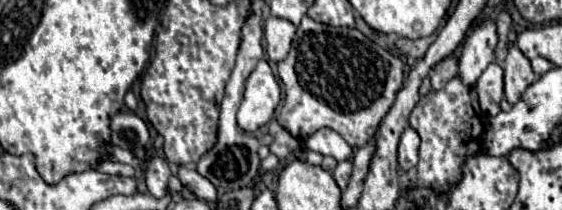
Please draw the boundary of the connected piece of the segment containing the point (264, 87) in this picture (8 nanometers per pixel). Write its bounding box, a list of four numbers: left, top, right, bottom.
[237,60,281,132]

